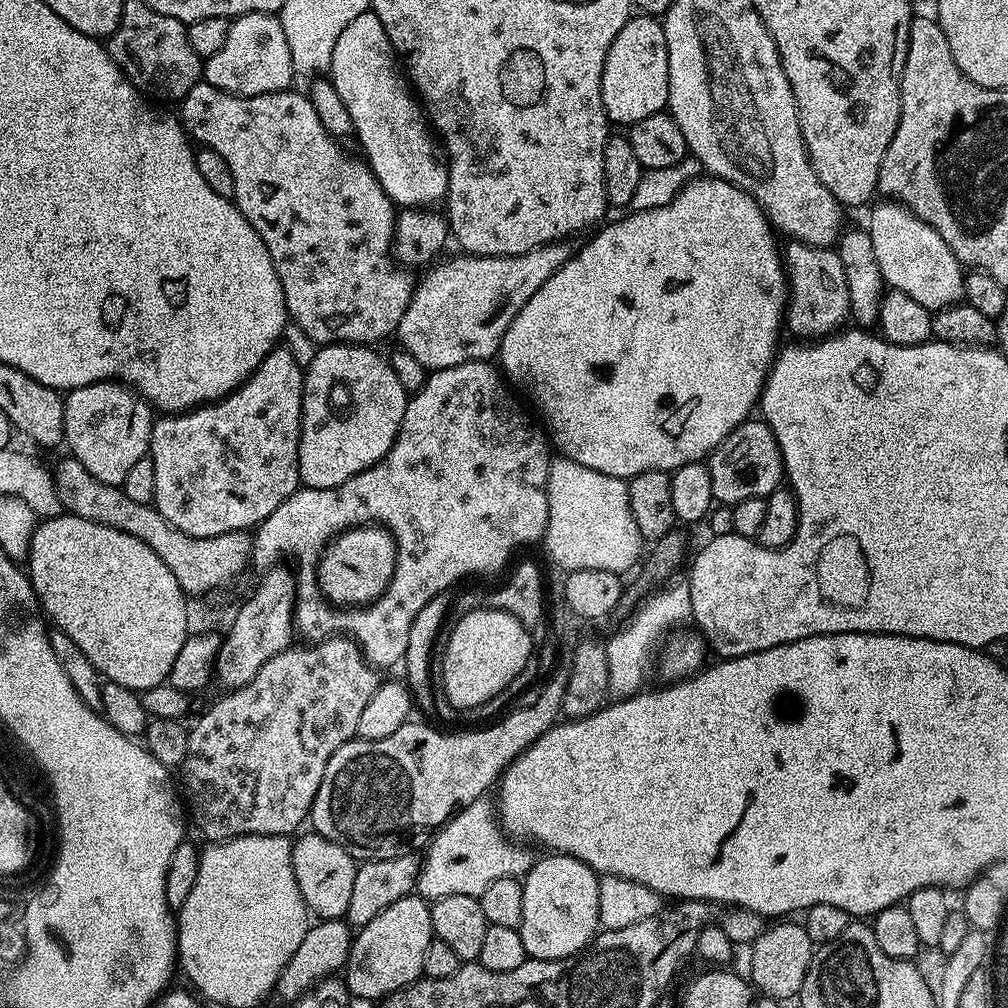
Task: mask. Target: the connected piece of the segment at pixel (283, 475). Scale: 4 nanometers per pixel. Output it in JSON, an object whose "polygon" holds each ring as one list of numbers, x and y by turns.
{"polygon":[[283,346,273,348,267,358,252,371,252,377,240,385,235,392,225,396,223,400,217,400,198,408,179,414,164,414,152,425,152,443,150,455,154,462,154,494,156,495,154,507,182,534,190,534,194,538,214,538,218,534,230,534,255,529,290,494,294,494,301,487,300,471,298,470,298,442,300,441,300,396,304,393,304,368,290,354,290,350]]}

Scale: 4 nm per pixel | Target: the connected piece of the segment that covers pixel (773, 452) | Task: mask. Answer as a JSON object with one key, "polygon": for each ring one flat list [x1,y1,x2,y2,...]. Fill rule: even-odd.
{"polygon":[[749,418,740,424,712,451,706,463,710,470,713,501,724,506,737,504,746,498,766,498,775,488,781,487,785,479,784,459,778,442,770,426,760,418]]}

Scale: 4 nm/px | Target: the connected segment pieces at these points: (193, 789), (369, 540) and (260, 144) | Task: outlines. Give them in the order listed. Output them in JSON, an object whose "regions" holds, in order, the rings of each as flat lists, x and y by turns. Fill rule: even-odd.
{"regions":[[[343,634,329,636,323,640,315,641,311,646,304,647,308,648,293,646,287,648,282,654,270,658,270,662,266,662,266,666,262,666,262,670,258,670,258,674,254,674,254,678,250,682,246,682,241,688,231,689,227,694,224,694,228,696,214,701,209,706,208,713,196,725,191,725,188,734,190,746,186,750,186,758,182,765,182,773,184,772,182,796,186,801,186,812,191,823,192,820,196,823,196,828,205,836,205,841,223,842,232,840,236,836,288,836,291,833,291,828,299,826,300,816,307,817,309,815,314,802,314,794,322,782,322,774,326,770,328,759,341,746,356,736,358,718,362,718,362,710,366,710,366,702,370,702,370,698,382,683,381,677,376,677,377,669,369,664,368,659,360,650,360,645]],[[361,526,341,532,320,554,316,582,333,606,367,606,386,590,396,565,396,543,383,526]],[[203,82,196,84,179,101,178,119,184,125,185,132,197,145,214,150,226,158,226,166,230,166,230,174,234,174,234,190,232,196,234,203,240,212,254,226,254,230,262,238,266,250,270,254,270,262,274,262,274,270,280,279,280,285,284,291,284,301,288,307,288,314,291,323,297,324,304,330,308,337,317,344,362,344,365,346,375,345,375,340,384,340,391,337,396,331,398,322,406,310,408,301,412,299,414,291,414,276,411,271,405,270,397,265,392,257,392,228,396,224,398,215,392,200,382,190,378,178,372,173,363,159,355,160,352,156,347,156,339,148,337,137,330,135,322,126,318,114,314,110,311,99,304,96,297,90,285,90,282,92,271,92,270,94,258,94,257,96,235,96,229,92,218,90,214,86]]]}

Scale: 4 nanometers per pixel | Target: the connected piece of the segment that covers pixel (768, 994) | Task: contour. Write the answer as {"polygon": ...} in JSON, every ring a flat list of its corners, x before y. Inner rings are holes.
{"polygon":[[776,922,773,926,765,927,764,933,758,937,758,939,752,941,750,945,750,951,752,951,752,957,748,960,748,972,750,977,750,983,757,993,761,997,770,1000,779,1000,781,1002,787,1002,788,999,799,997,800,987,802,982,806,978,806,970,810,970,810,962,812,961,812,953,814,951,814,945,810,934,806,934,803,923,796,922,796,924,784,924,788,922]]}

